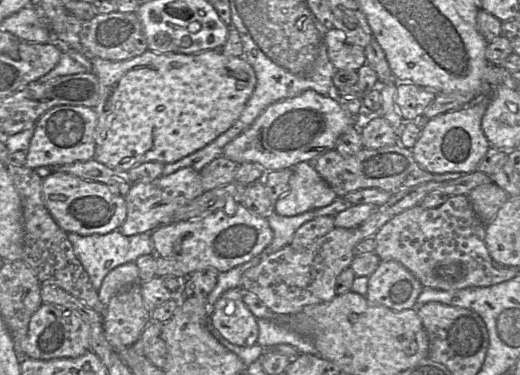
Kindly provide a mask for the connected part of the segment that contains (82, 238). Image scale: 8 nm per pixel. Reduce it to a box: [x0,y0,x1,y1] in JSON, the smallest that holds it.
[68,230,154,291]

